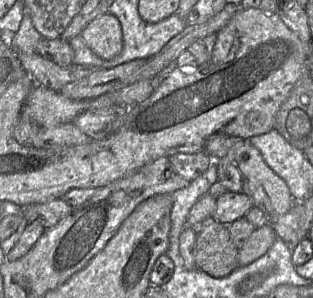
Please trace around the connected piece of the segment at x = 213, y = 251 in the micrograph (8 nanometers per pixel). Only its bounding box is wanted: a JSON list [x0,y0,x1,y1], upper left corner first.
[196,217,238,278]

